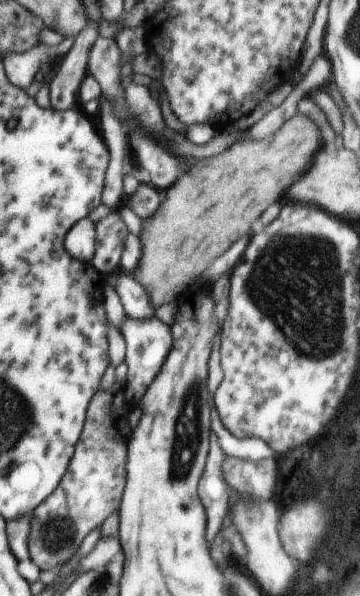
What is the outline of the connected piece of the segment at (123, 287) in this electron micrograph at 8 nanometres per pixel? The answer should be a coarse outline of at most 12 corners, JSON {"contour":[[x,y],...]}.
{"contour":[[121,270],[116,295],[134,320],[156,315],[144,286]]}

